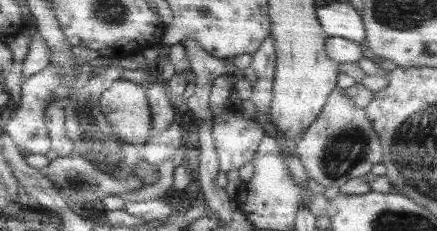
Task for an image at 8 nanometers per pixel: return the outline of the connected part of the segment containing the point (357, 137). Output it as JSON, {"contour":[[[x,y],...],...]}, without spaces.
{"contour":[[[336,87],[329,94],[320,114],[305,130],[302,138],[294,143],[308,179],[326,188],[340,187],[354,177],[371,172],[371,167],[376,163],[383,163],[382,147],[366,111],[355,106],[353,100],[343,92]]]}

